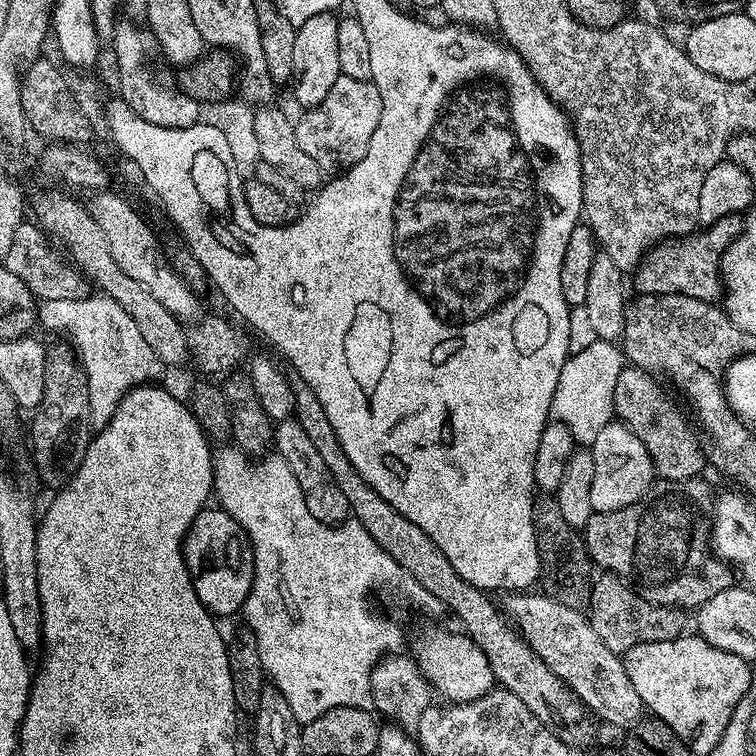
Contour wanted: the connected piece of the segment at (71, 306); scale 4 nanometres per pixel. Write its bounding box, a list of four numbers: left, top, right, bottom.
[38,294,166,426]

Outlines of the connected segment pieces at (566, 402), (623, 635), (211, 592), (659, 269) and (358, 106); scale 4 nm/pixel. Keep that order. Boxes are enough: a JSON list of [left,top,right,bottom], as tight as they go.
[[551,340,626,446],[586,571,678,654],[184,506,252,617],[634,215,743,304],[294,75,382,174]]

